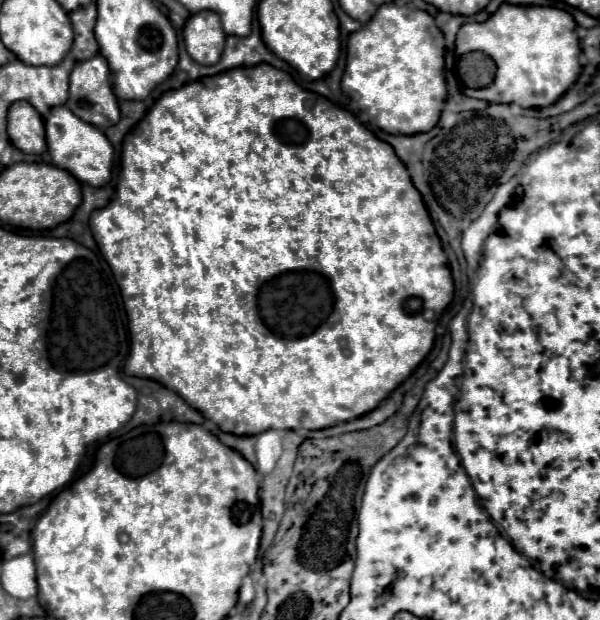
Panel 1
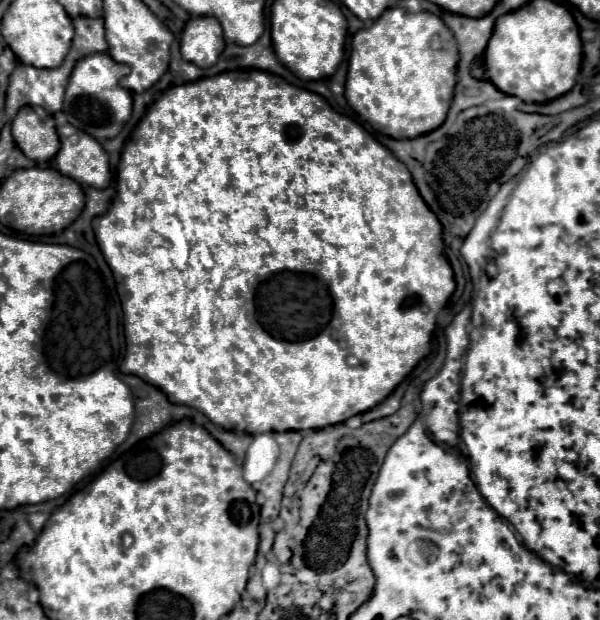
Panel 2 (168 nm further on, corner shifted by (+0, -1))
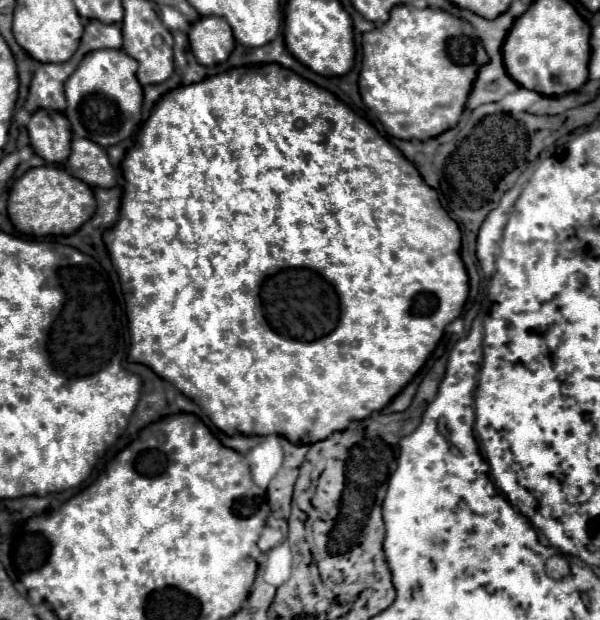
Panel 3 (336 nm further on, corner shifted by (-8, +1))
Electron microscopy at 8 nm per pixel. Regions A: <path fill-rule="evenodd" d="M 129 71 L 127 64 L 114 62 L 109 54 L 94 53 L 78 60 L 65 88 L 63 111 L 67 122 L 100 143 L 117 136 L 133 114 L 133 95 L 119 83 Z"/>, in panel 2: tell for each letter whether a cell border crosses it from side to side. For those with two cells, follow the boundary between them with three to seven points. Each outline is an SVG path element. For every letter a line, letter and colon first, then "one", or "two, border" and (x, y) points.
A: one

